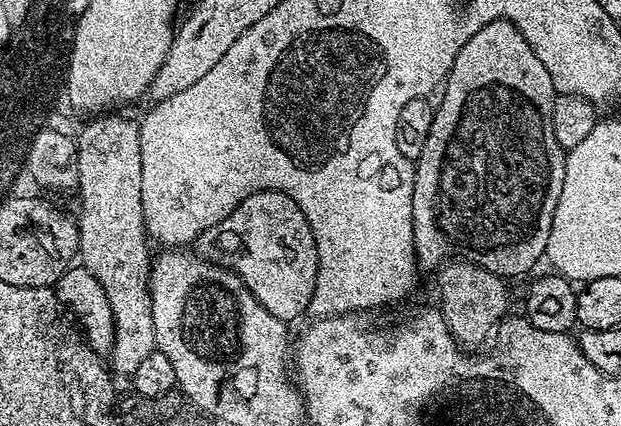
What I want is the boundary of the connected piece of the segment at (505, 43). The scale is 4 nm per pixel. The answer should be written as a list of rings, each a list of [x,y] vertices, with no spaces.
[[[492,21],[487,23],[455,55],[455,63],[440,90],[441,102],[436,102],[431,123],[431,135],[427,135],[427,143],[423,146],[423,155],[415,162],[413,174],[413,230],[415,231],[415,251],[417,263],[422,270],[436,271],[450,259],[474,261],[479,267],[491,271],[499,278],[510,279],[533,269],[545,256],[547,235],[551,235],[551,219],[555,215],[555,207],[559,203],[559,191],[563,191],[563,175],[565,174],[565,158],[567,150],[555,139],[555,131],[551,127],[551,107],[555,90],[551,83],[551,75],[547,75],[547,67],[539,63],[539,55],[531,51],[531,47],[523,39],[523,35],[509,21]]]

